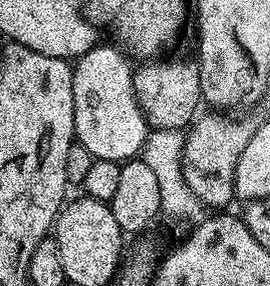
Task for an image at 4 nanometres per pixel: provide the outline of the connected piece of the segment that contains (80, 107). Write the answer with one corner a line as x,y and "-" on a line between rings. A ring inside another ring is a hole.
97,44
75,59
72,72
74,128
76,129
75,141
82,148
86,148
86,152
91,154
93,159
101,158
102,160
123,164
135,159
141,153
150,127
144,121
132,92
133,69
133,63
112,44
109,44
109,46

